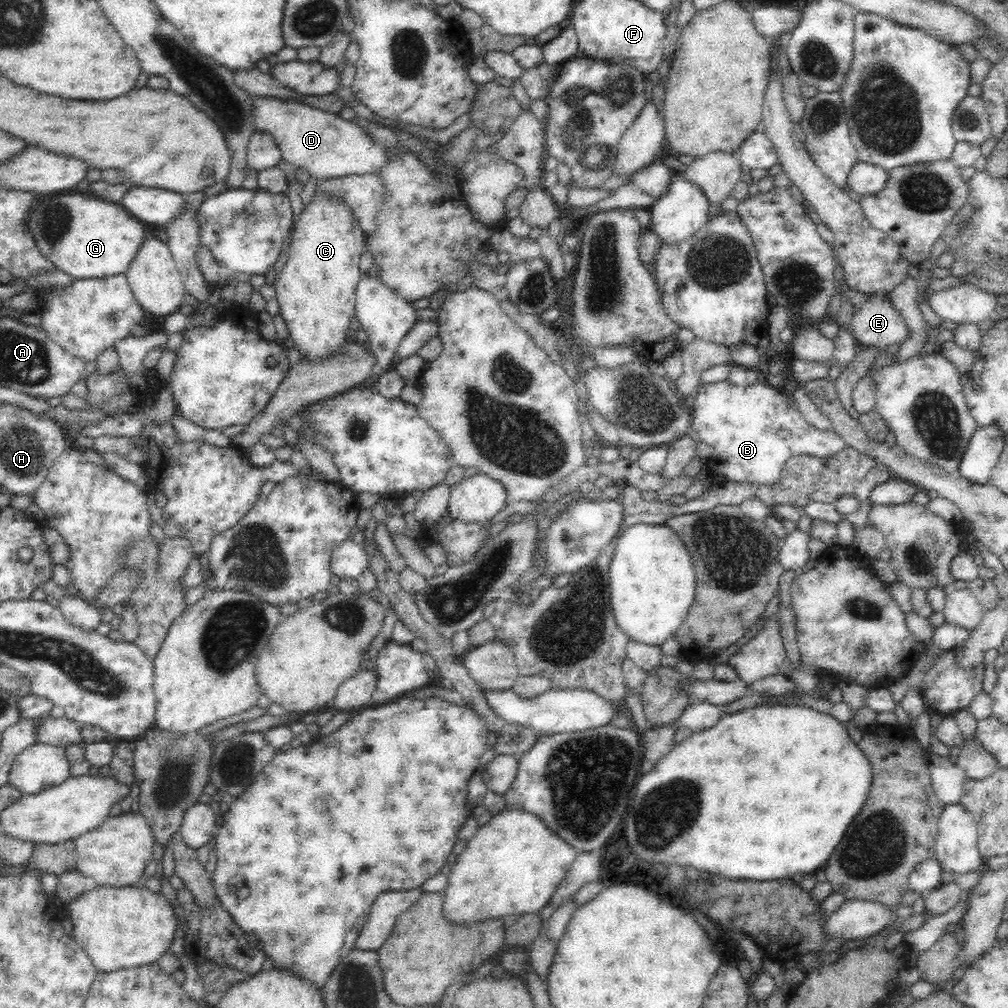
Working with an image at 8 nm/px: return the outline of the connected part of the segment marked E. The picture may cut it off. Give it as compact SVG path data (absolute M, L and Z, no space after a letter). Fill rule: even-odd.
M874 293L869 295L870 300L855 309L851 318L851 333L855 336L859 345L864 347L886 348L893 344L900 346L909 338L909 328L905 318L892 307L886 293Z

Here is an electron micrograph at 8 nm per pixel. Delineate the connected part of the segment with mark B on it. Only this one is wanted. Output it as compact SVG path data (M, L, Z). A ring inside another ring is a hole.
M729 379L714 384L702 383L694 402L689 435L712 446L714 459L704 467L724 481L774 484L790 459L802 455L825 459L846 446L836 431L820 431L808 424L796 406L789 404L786 395L766 381L742 387Z

